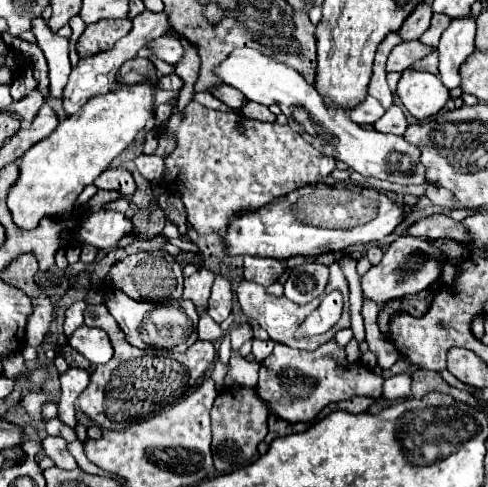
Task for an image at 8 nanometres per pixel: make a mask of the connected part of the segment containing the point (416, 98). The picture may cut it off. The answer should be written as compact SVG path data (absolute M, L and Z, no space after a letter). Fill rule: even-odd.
M415 69L403 71L403 77L397 85L397 95L403 107L417 119L425 121L437 115L449 97L449 89L441 83L441 79L433 73L419 73Z

